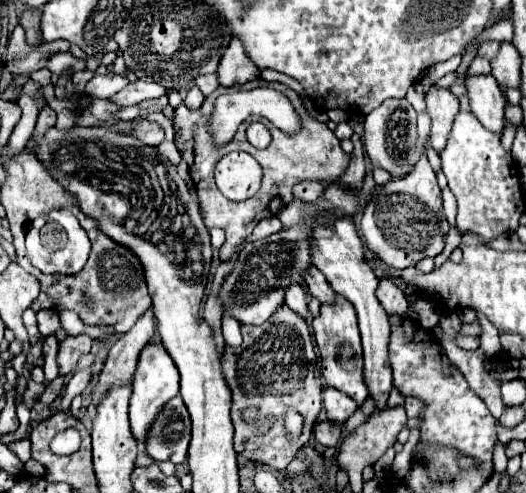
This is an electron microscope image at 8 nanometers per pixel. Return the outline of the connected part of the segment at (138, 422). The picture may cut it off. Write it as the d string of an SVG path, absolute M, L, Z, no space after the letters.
M149 345L141 353L141 359L137 363L135 375L133 375L133 395L129 401L129 421L131 421L131 433L137 443L147 441L147 433L151 431L151 425L163 405L179 395L179 379L177 379L177 367L173 367L173 359L169 359L169 353L161 345Z

